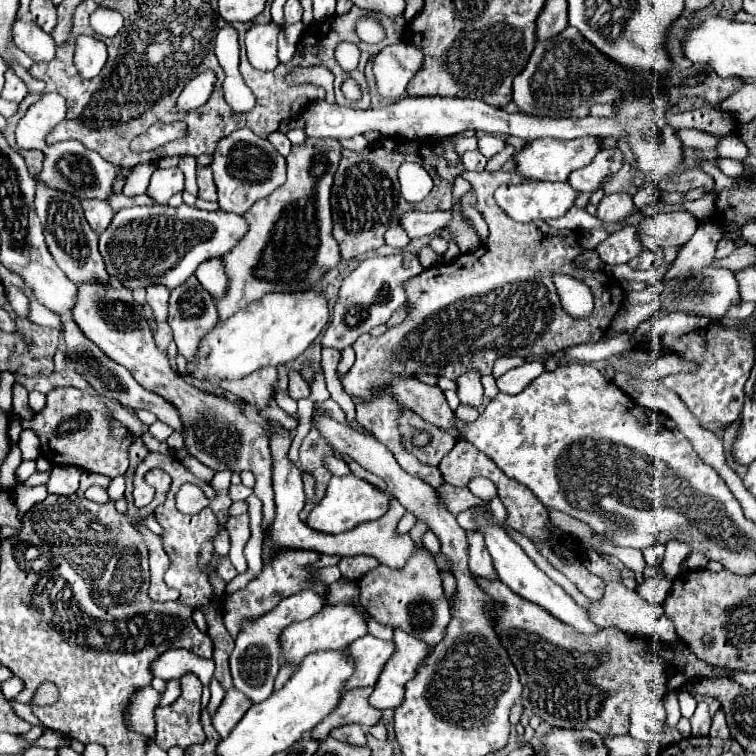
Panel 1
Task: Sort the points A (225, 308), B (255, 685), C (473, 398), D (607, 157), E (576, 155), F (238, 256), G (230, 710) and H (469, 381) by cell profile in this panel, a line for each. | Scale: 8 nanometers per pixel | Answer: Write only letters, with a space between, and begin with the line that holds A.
A F
B
C H
D
E
G

